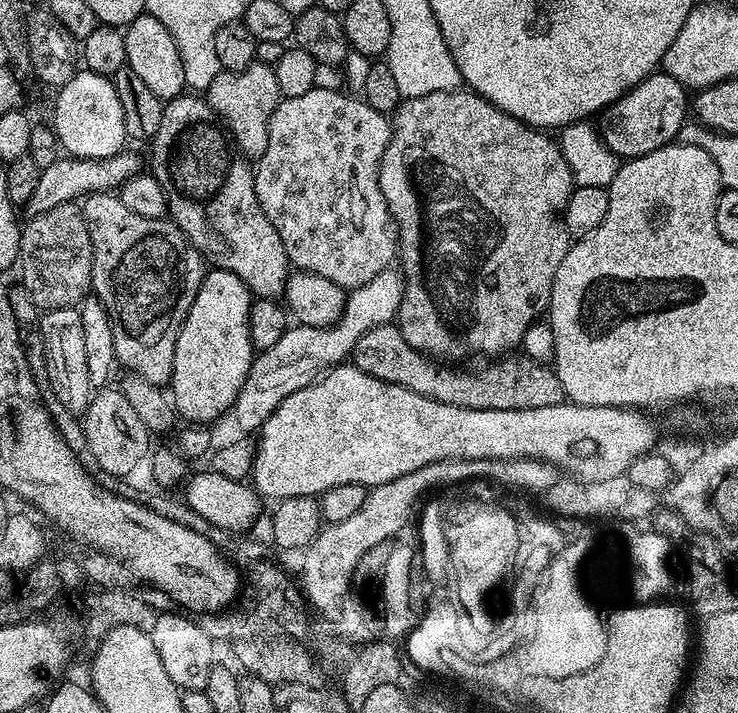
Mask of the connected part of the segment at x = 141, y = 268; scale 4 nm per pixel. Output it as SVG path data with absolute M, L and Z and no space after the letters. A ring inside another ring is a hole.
M111 191L93 192L82 200L82 211L84 213L84 221L88 227L90 234L90 242L92 243L92 287L91 291L95 295L106 298L106 307L108 317L112 320L112 333L114 334L114 354L116 355L116 364L119 367L129 368L128 372L133 377L143 380L146 383L164 386L172 379L172 371L174 370L174 346L178 342L178 334L180 328L184 324L186 314L190 310L190 306L194 302L194 298L198 294L198 290L202 286L206 275L206 261L196 247L188 242L187 236L180 231L177 224L172 223L171 219L165 218L142 218L142 214L134 214L134 210L130 210L127 206L122 206L119 195L113 194Z

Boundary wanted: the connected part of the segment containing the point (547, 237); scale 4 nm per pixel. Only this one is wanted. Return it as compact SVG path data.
M438 90L434 94L422 94L418 98L401 99L390 123L392 137L380 159L379 177L388 215L394 221L394 232L398 237L398 260L399 263L404 263L404 293L395 319L400 333L412 348L437 362L468 360L471 356L500 358L519 349L527 328L547 313L554 274L558 274L558 266L562 266L562 258L566 258L570 247L570 237L562 213L572 193L574 181L559 143L553 137L551 140L547 131L523 124L518 118L498 110L489 100L483 100L471 90Z

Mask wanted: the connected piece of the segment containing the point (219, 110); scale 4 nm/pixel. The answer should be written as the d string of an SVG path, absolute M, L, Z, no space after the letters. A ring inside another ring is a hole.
M254 62L241 72L222 70L206 89L206 99L212 111L217 113L219 119L226 125L235 147L245 157L259 158L266 150L270 134L270 114L282 99L278 90L275 67L271 64Z

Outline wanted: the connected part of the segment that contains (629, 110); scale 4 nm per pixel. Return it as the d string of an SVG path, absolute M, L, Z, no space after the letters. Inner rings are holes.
M657 70L599 113L598 131L602 143L617 158L645 156L673 143L687 116L690 116L689 89L667 72Z

